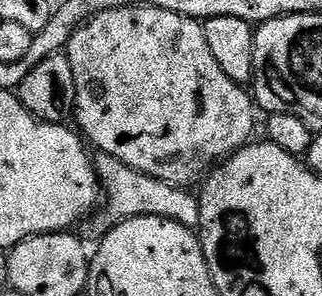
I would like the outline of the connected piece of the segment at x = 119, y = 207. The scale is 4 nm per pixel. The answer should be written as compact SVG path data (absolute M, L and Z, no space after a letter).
M98 154L95 166L97 177L101 181L103 206L87 223L94 237L106 235L109 230L118 227L125 219L134 219L140 215L158 215L184 227L200 228L201 201L192 190L176 187L167 181L159 181L147 173L139 173L131 169L131 165L123 165L123 161L110 155Z

